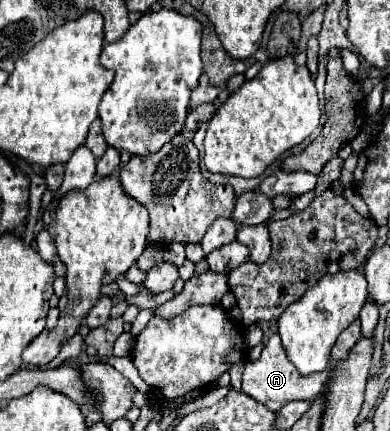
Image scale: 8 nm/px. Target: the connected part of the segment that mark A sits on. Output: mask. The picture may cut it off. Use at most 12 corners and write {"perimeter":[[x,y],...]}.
{"perimeter":[[272,334],[242,372],[242,392],[278,412],[314,400],[328,370],[308,376]]}

